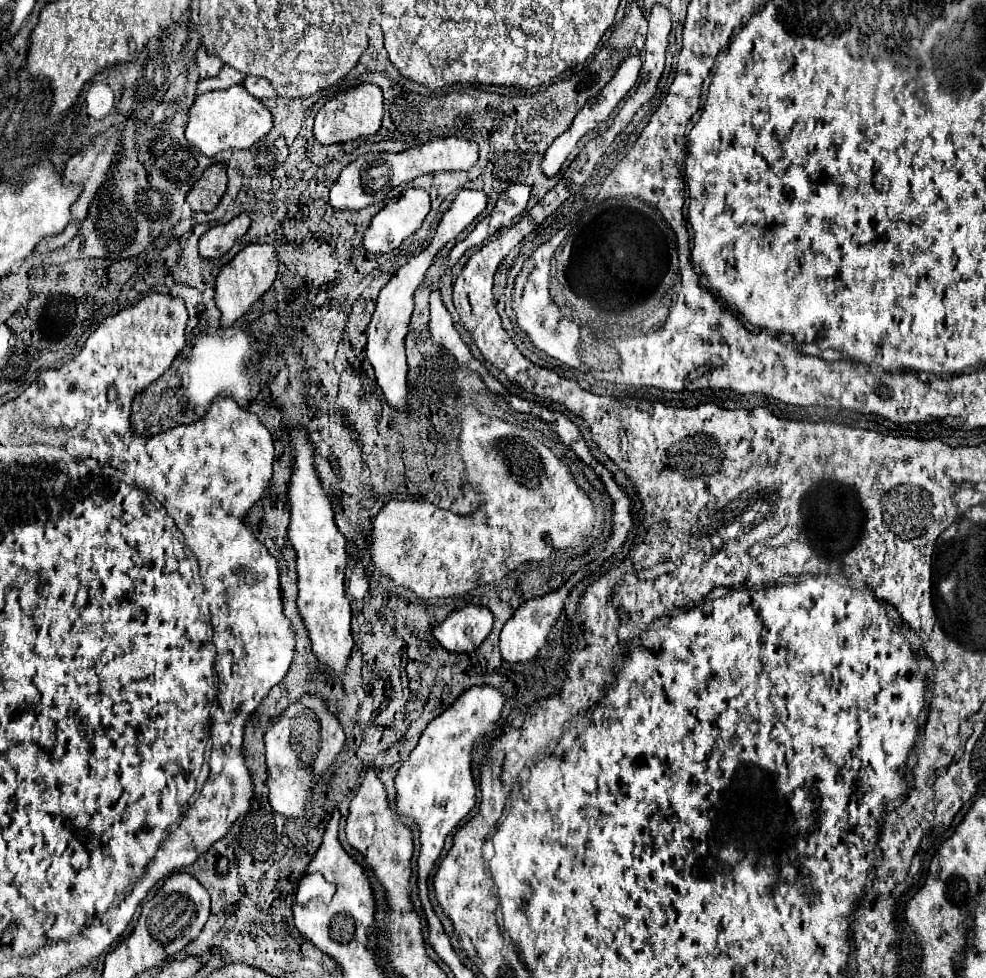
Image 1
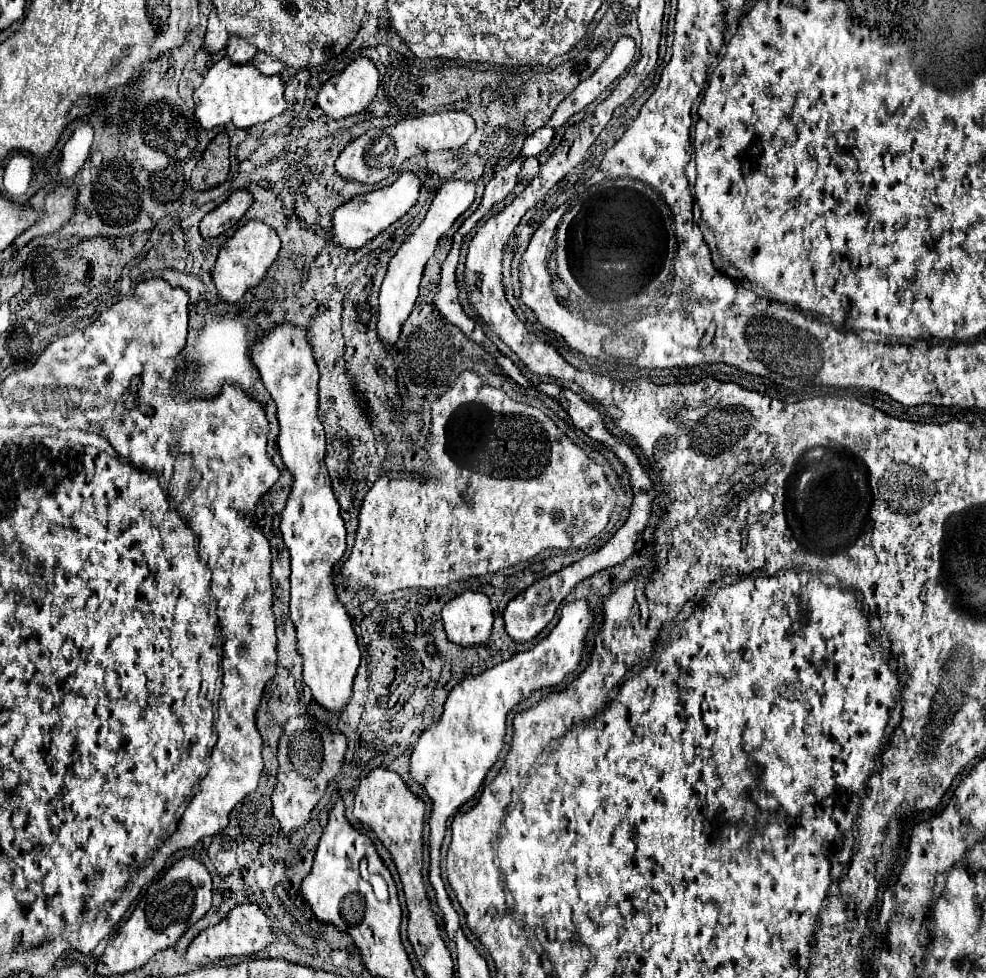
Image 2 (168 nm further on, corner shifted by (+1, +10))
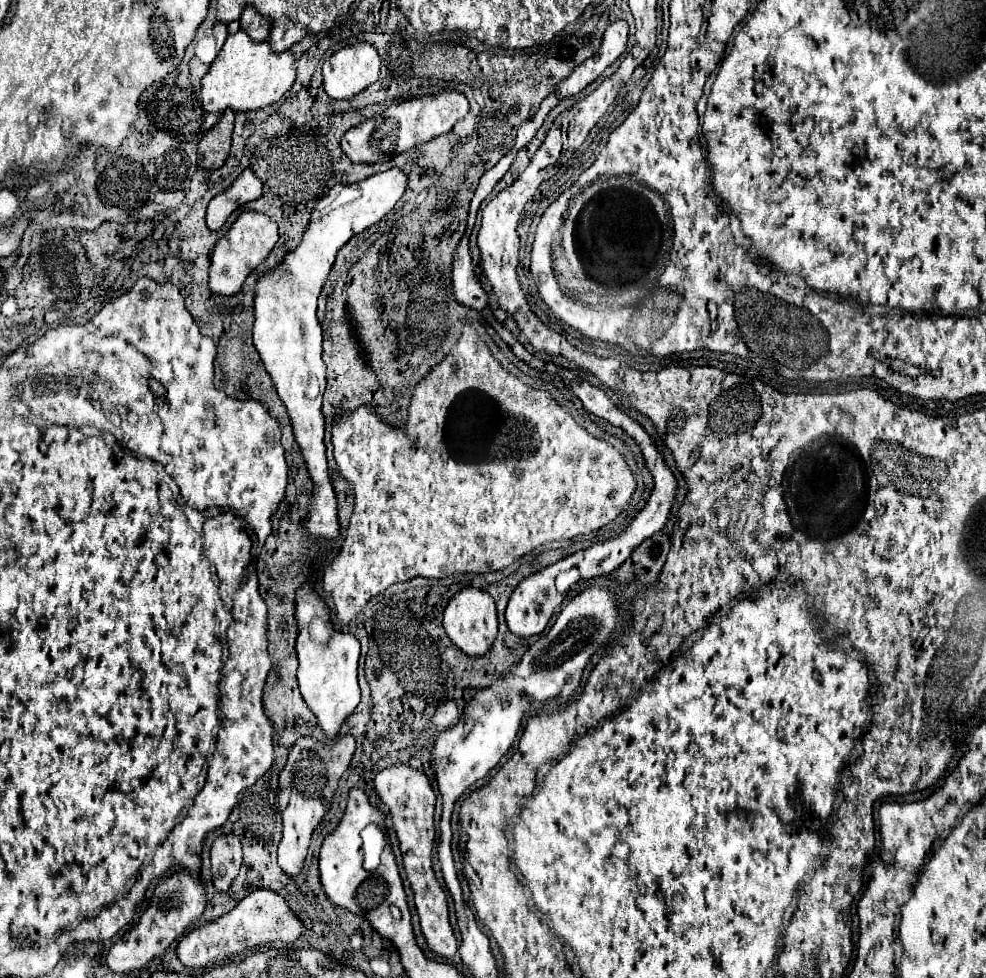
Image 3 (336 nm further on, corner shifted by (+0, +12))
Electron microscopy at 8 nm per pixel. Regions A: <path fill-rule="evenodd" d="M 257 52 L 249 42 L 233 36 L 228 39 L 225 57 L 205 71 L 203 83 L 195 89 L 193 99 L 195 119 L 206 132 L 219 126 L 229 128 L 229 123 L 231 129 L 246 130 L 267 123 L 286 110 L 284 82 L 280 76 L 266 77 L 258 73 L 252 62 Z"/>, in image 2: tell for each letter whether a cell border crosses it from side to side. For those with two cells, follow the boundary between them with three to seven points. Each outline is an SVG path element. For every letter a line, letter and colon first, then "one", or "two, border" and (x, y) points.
A: two, border (224, 58), (234, 64), (251, 62)

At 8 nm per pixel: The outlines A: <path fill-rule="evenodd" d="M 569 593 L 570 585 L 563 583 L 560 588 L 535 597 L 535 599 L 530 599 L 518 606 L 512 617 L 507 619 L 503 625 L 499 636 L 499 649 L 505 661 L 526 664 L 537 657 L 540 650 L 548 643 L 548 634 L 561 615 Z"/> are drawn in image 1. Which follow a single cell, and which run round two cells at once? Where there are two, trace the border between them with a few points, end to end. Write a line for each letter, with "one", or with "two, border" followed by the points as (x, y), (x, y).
A: one

